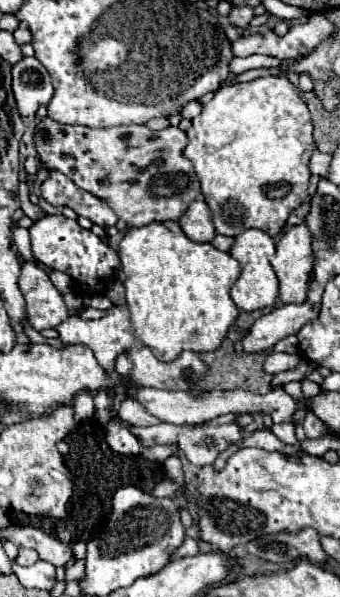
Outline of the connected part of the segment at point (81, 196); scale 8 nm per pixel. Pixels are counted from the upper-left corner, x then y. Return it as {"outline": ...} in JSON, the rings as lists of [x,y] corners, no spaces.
{"outline":[[[51,171],[47,181],[41,185],[41,193],[51,205],[71,207],[77,215],[83,215],[83,217],[91,219],[95,225],[113,227],[119,219],[115,215],[115,211],[105,201],[101,201],[95,195],[79,189],[63,173]]]}

